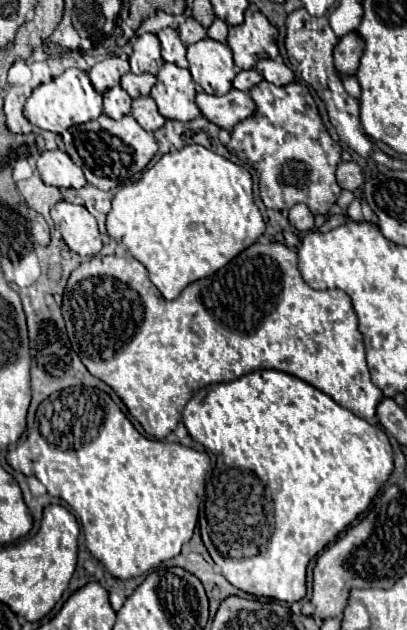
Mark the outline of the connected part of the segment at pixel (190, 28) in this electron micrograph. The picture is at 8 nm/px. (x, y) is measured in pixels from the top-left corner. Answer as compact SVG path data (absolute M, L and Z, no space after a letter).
M188 17L180 27L178 27L178 35L180 35L180 41L184 45L192 45L200 39L206 37L206 29L194 19L194 17Z

